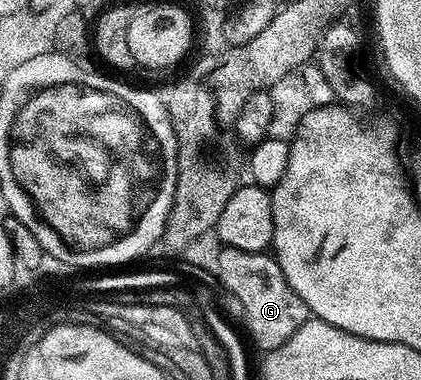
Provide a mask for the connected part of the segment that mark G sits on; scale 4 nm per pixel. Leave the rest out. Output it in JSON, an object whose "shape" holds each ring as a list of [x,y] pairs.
{"shape":[[[221,246],[215,274],[217,278],[221,277],[222,284],[233,293],[234,300],[241,305],[245,326],[261,352],[279,348],[305,322],[310,321],[307,304],[303,304],[291,284],[287,284],[287,276],[283,276],[276,257],[268,253],[252,254],[239,248]]]}

